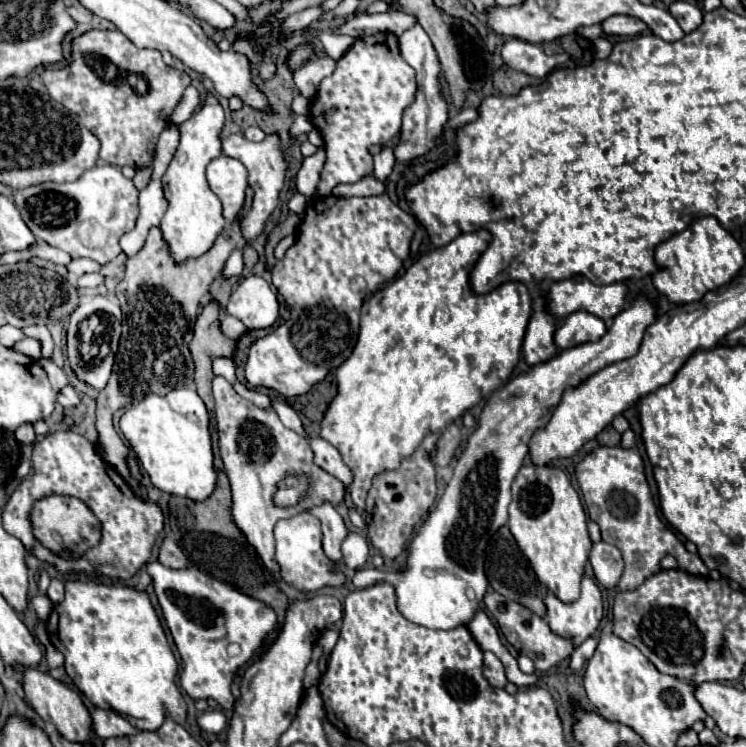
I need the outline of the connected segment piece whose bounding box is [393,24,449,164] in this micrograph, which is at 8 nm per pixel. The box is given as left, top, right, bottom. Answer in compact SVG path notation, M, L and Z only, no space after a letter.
M421 24L411 26L409 30L405 30L399 36L399 50L401 50L403 60L415 70L415 80L417 80L415 98L407 106L407 110L403 112L399 142L397 142L397 146L393 146L395 160L401 162L401 164L409 164L413 158L425 156L431 148L435 148L437 144L441 144L445 140L443 132L445 132L445 124L449 120L449 106L447 106L447 100L445 100L443 88L441 88L441 78L439 78L441 66L439 66L437 52L433 48L431 38L421 28Z

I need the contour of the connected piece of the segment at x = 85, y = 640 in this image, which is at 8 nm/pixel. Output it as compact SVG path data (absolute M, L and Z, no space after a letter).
M65 580L65 600L55 604L53 610L51 610L51 616L47 620L47 634L49 634L49 640L53 640L53 634L51 634L51 620L57 620L57 632L55 632L55 638L59 640L61 644L61 652L65 656L65 670L67 674L71 676L73 684L83 692L83 696L97 708L109 708L109 710L115 710L119 714L125 714L125 716L133 716L133 718L143 718L147 722L151 722L155 728L161 726L161 722L165 720L165 714L171 714L171 718L177 722L177 724L183 724L185 718L187 718L187 704L175 684L175 676L177 676L177 660L169 648L169 642L167 642L167 636L165 636L165 630L155 614L155 608L151 606L151 600L149 600L149 594L147 592L139 592L137 588L131 588L131 586L125 586L125 584L101 584L101 582L93 582L93 580L87 580L87 582L81 582L81 580Z

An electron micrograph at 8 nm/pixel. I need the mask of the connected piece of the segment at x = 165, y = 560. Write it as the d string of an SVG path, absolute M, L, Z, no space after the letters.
M171 538L163 540L163 546L159 548L159 562L169 568L187 568L187 556Z

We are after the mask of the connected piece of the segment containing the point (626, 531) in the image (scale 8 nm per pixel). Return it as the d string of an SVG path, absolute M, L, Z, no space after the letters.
M599 446L575 466L575 476L585 496L589 518L599 524L603 540L613 542L623 554L625 572L619 580L619 590L635 590L643 584L643 578L659 572L659 558L667 554L661 542L665 524L657 514L639 450Z

